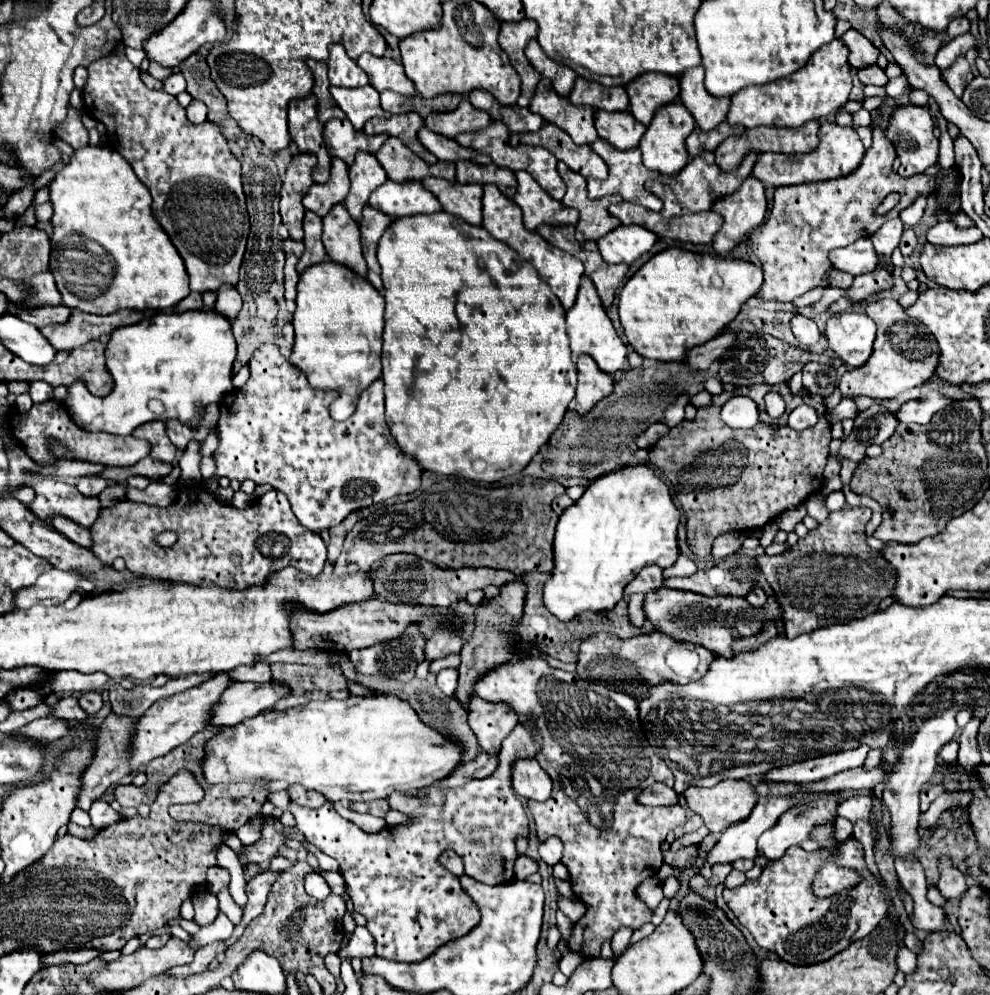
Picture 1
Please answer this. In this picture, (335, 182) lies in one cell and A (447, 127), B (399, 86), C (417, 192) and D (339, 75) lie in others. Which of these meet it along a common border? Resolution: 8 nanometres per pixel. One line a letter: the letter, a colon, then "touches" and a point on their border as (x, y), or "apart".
A: apart
B: apart
C: apart
D: apart

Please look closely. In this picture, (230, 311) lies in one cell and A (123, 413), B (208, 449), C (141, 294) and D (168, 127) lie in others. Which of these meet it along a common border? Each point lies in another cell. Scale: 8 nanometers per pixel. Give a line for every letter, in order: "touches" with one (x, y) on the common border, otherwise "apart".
A: touches (222, 314)
B: apart
C: apart
D: touches (226, 284)

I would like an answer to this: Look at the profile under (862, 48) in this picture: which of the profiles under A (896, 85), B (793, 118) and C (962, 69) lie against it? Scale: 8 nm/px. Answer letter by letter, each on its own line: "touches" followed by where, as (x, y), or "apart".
A: apart
B: touches (848, 52)
C: apart

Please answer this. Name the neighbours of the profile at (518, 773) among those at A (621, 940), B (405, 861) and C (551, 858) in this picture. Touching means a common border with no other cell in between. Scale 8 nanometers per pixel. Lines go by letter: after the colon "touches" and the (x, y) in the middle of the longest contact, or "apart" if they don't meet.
A: apart
B: touches (511, 777)
C: apart

